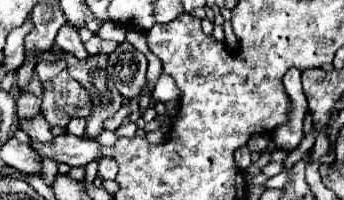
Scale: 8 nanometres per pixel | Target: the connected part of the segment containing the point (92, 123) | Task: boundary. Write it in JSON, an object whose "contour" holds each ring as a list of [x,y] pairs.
{"contour":[[[47,50],[47,52],[39,52],[37,58],[49,60],[49,62],[53,62],[53,60],[67,62],[69,74],[77,82],[81,82],[81,86],[85,86],[85,90],[93,98],[93,110],[87,118],[85,136],[99,136],[103,132],[103,122],[107,118],[111,118],[123,106],[123,96],[117,92],[117,88],[113,86],[111,78],[105,72],[109,56],[95,54],[95,56],[89,56],[85,60],[79,60],[67,52],[57,54],[53,50]]]}

